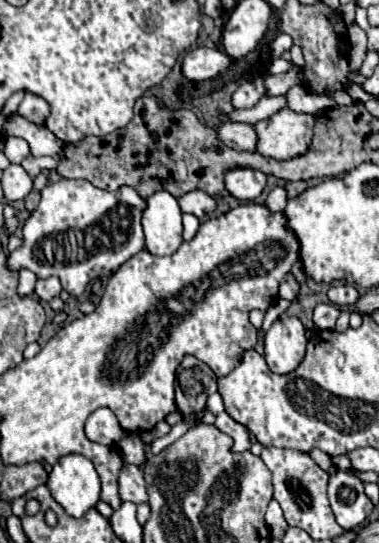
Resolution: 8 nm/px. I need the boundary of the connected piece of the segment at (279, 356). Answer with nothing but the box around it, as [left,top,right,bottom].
[265,318,305,374]

